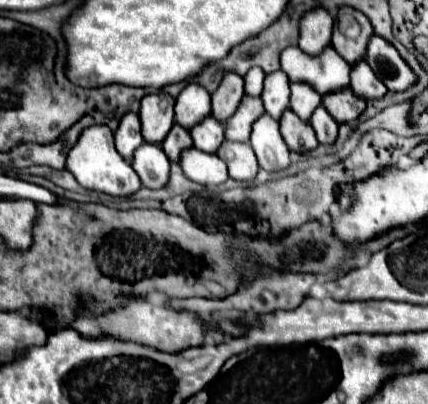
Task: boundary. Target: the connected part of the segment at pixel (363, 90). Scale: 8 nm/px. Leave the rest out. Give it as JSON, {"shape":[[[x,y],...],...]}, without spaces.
{"shape":[[[365,60],[357,62],[351,70],[351,90],[365,100],[379,100],[387,94],[385,84],[373,74]]]}

